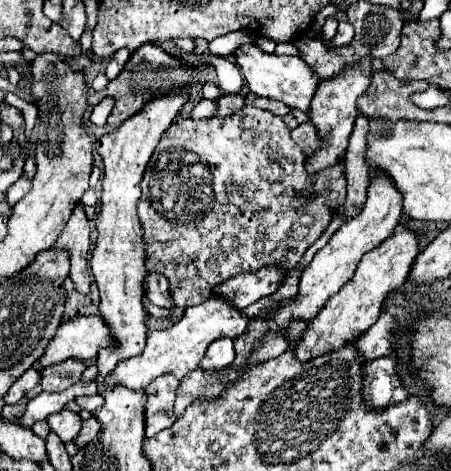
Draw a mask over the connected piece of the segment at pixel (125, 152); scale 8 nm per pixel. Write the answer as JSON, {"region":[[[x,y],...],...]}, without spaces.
{"region":[[[189,87],[185,91],[177,91],[177,95],[165,95],[165,99],[153,99],[145,111],[133,115],[133,119],[125,119],[121,127],[109,135],[97,139],[97,151],[103,157],[105,175],[103,175],[103,195],[101,195],[101,211],[97,215],[97,243],[91,257],[91,269],[95,281],[99,285],[99,315],[105,317],[105,323],[111,329],[115,339],[113,349],[101,349],[97,355],[97,381],[105,381],[105,375],[117,367],[117,363],[141,355],[147,341],[147,309],[143,307],[145,299],[145,243],[143,229],[137,217],[137,201],[141,199],[141,179],[143,171],[157,147],[163,131],[167,131],[177,117],[179,109],[189,99]]]}

